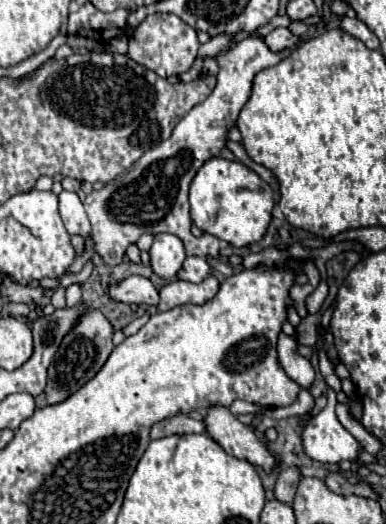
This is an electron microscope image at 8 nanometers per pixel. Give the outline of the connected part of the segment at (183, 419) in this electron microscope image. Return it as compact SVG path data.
M173 415L173 417L163 419L151 427L151 439L171 435L171 433L185 435L185 433L203 433L203 431L205 431L205 425L201 421L191 419L187 415Z

